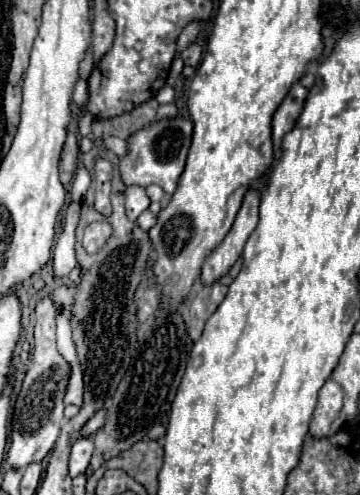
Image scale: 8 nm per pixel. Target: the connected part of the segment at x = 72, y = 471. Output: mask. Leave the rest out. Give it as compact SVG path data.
M77 438L77 442L71 448L71 458L69 458L69 476L71 478L75 478L87 470L93 450L95 450L95 446L93 446L91 438Z

